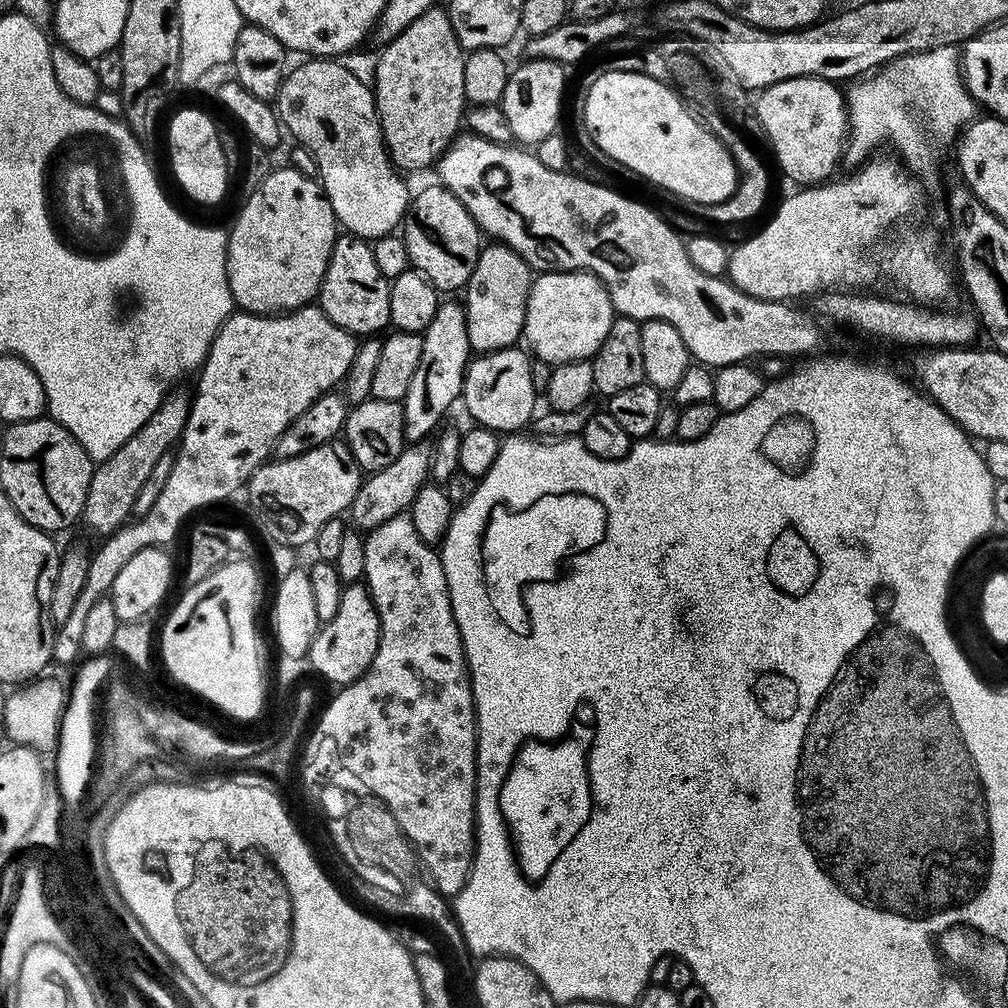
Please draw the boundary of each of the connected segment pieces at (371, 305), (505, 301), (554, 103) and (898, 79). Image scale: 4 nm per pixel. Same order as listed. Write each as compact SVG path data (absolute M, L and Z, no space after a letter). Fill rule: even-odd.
M351 234L337 235L326 274L320 283L318 306L342 330L357 338L380 334L390 324L389 281L374 262L374 248L369 241Z
M499 242L489 245L489 248L488 245L481 247L474 274L468 279L466 291L463 293L464 300L462 299L469 346L476 354L515 348L521 343L526 322L526 306L534 279L534 269L517 252Z
M525 59L523 63L517 72L515 70L509 75L502 99L502 111L506 114L506 122L510 122L513 141L524 146L537 146L557 131L560 103L564 100L565 69L550 60Z
M952 46L925 52L912 52L909 56L889 60L875 74L853 83L849 88L852 89L846 92L848 109L846 160L849 160L852 166L867 161L873 155L872 148L888 143L893 144L900 151L899 159L913 173L928 172L936 160L935 154L932 153L932 140L936 144L949 143L948 145L951 145L959 137L961 131L978 116L977 102L969 94L968 87L964 85L961 53Z

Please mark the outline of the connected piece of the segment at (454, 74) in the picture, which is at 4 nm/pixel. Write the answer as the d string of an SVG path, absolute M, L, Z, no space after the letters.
M437 6L426 10L422 18L410 22L398 38L383 45L384 53L376 64L376 113L380 115L380 128L384 131L384 145L393 165L401 173L420 172L423 168L431 169L444 155L449 144L456 139L466 116L466 99L463 90L463 68L465 49L461 48L450 26L450 18L443 7Z

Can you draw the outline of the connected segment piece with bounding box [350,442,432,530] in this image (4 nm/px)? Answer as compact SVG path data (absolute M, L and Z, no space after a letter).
M409 443L382 470L371 473L361 483L358 494L350 509L350 517L357 529L371 530L382 526L382 522L390 522L390 518L407 513L421 487L429 483L430 465L432 463L432 448L427 443Z

